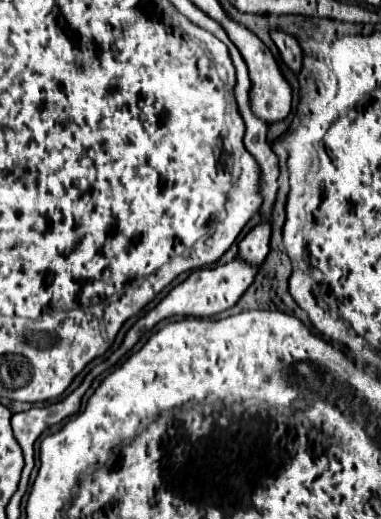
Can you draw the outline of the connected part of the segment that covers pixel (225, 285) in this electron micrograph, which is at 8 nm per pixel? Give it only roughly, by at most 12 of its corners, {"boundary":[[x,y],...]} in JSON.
{"boundary":[[234,259],[198,269],[130,327],[124,355],[162,319],[232,307],[256,267]]}

